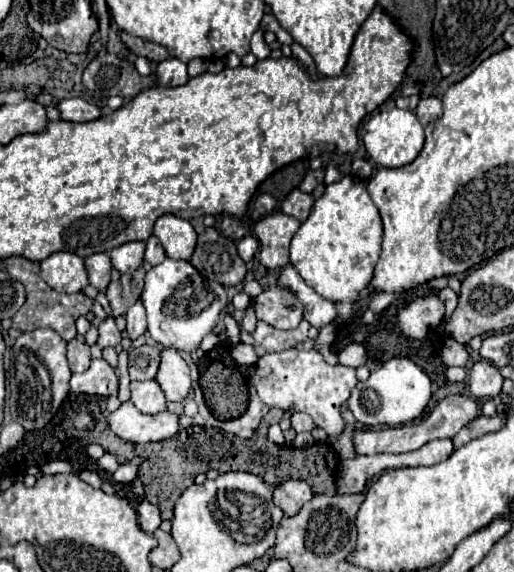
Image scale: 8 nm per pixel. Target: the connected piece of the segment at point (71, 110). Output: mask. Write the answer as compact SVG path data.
M83 98L59 100L57 110L59 110L61 120L69 120L69 122L89 122L101 116L101 110L95 104L85 102Z

